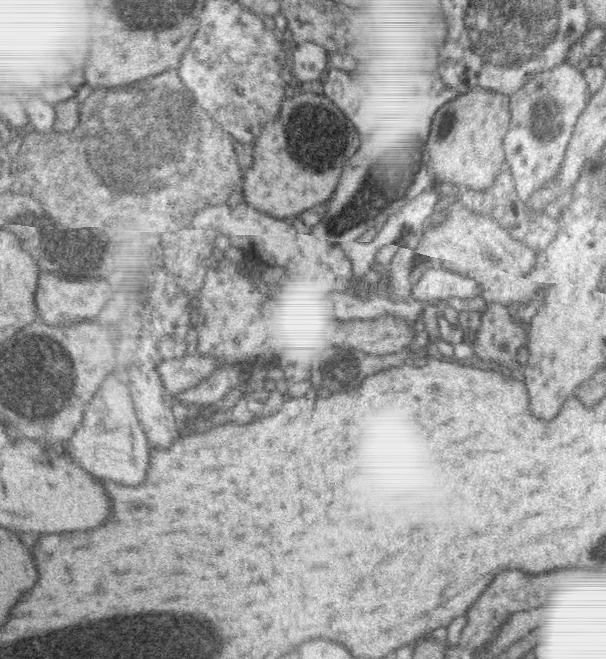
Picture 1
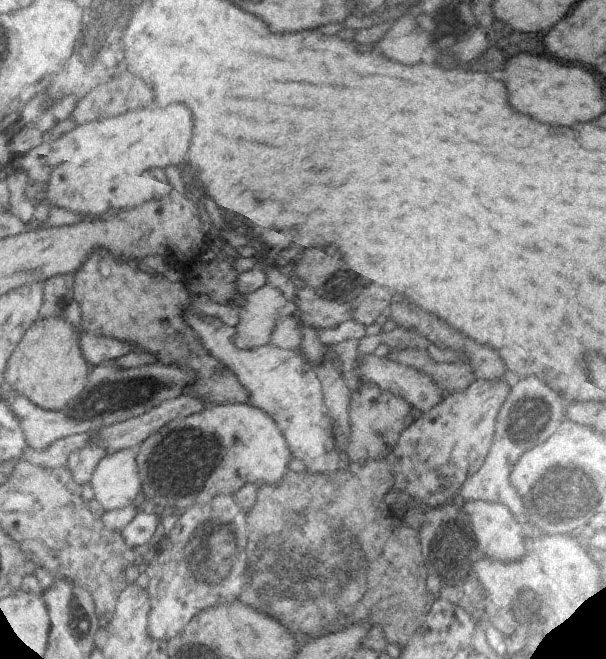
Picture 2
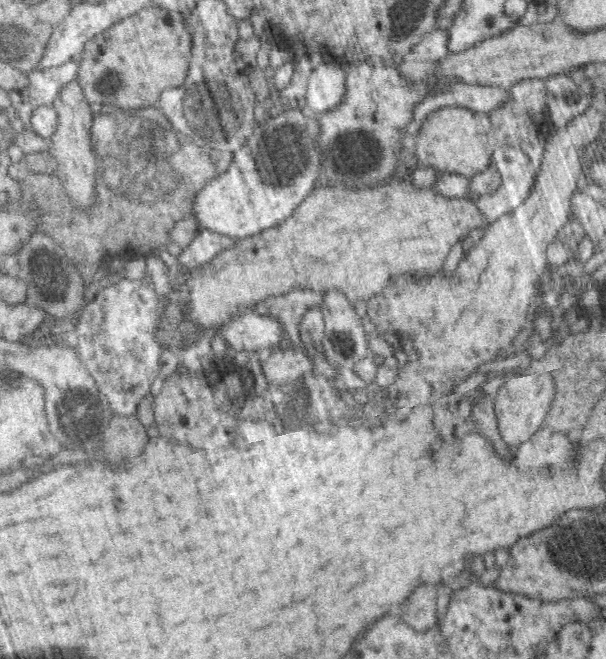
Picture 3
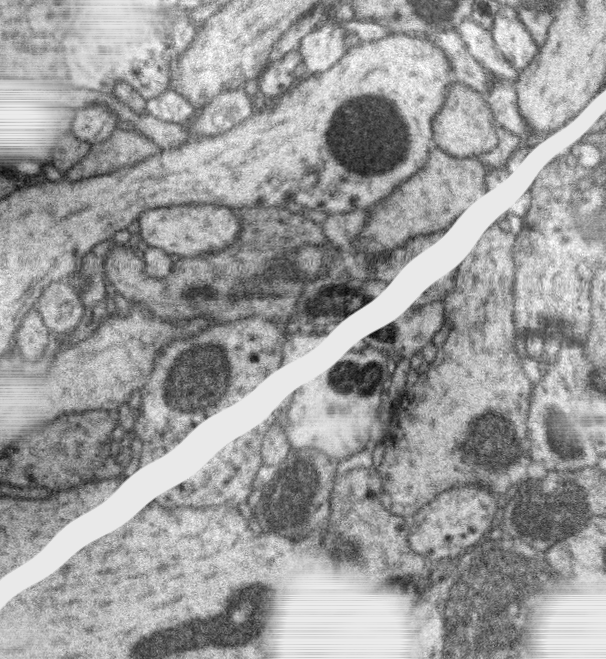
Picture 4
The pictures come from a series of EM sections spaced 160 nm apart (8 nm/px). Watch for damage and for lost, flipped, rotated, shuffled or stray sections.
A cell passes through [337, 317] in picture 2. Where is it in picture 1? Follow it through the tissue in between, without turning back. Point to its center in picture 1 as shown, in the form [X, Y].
[384, 337]

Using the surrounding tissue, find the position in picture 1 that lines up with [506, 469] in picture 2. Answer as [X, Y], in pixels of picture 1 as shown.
[85, 356]

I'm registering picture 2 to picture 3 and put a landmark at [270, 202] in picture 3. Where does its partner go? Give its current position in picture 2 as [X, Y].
[242, 431]

